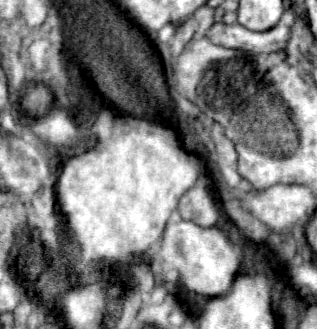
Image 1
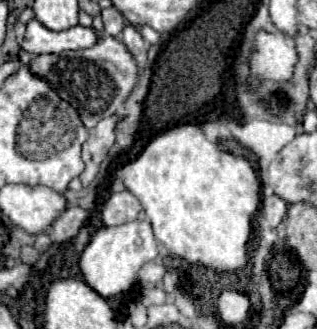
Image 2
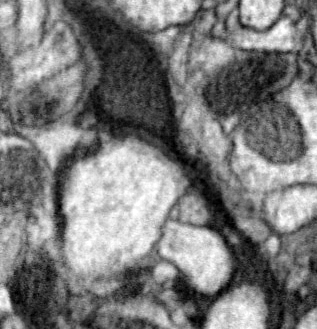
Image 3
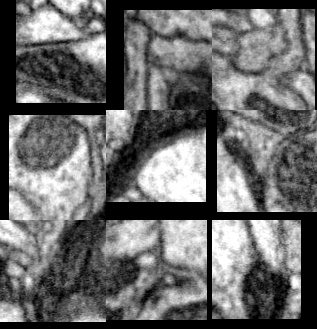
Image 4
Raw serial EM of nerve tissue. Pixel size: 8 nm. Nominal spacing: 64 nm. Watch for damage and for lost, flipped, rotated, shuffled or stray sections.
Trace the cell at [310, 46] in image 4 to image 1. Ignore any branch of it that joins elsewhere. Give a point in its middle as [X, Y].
[5, 1]

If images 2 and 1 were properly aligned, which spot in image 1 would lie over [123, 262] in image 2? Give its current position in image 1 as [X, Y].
[193, 262]

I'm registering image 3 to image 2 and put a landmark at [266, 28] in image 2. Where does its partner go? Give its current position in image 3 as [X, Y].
[50, 28]

